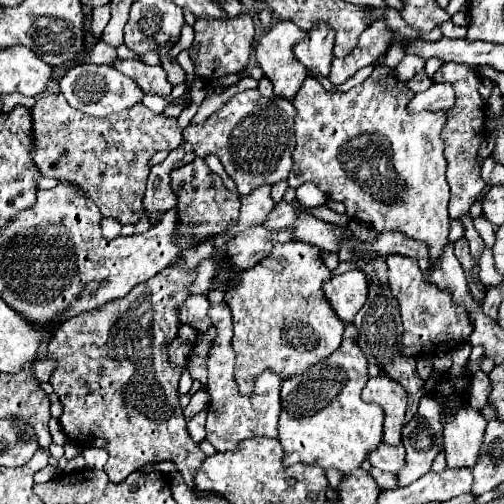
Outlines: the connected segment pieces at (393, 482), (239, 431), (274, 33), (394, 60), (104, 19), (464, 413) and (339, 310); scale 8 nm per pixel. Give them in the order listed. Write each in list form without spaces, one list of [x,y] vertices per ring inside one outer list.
[[[372,467],[369,473],[377,482],[378,486],[384,490],[393,490],[397,488],[397,478],[394,474],[380,471],[374,467]]]
[[[225,302],[221,304],[211,304],[209,306],[209,318],[213,322],[213,328],[217,330],[217,336],[213,340],[213,346],[207,354],[207,392],[209,392],[209,414],[207,414],[207,440],[215,446],[217,452],[227,452],[233,450],[241,440],[253,438],[253,436],[265,436],[265,438],[277,438],[277,420],[279,420],[279,388],[281,388],[281,378],[273,374],[271,370],[265,370],[255,378],[253,386],[253,396],[241,396],[233,378],[233,348],[231,348],[231,326],[229,320],[225,324],[223,318],[219,318],[219,312],[229,312],[219,310],[227,308]]]
[[[275,22],[273,26],[267,28],[267,32],[259,38],[259,42],[255,46],[257,64],[263,70],[263,74],[271,80],[275,96],[283,96],[287,100],[295,98],[297,90],[301,88],[303,80],[307,78],[305,66],[301,66],[301,62],[297,62],[297,58],[293,56],[293,46],[303,38],[305,38],[305,32],[299,26],[295,26],[293,22]]]
[[[395,40],[395,42],[397,42],[397,44],[387,52],[389,56],[385,56],[385,64],[387,64],[387,66],[391,66],[391,68],[395,68],[395,66],[403,60],[403,56],[405,56],[405,54],[403,54],[403,50],[401,50],[403,46],[399,46],[399,42],[401,42],[401,40]]]
[[[105,4],[101,8],[95,8],[93,10],[93,22],[91,22],[91,34],[95,38],[99,38],[103,28],[107,26],[107,22],[109,22],[109,4]]]
[[[469,404],[461,406],[457,414],[449,416],[443,438],[449,468],[473,468],[481,454],[481,438],[487,420]]]
[[[357,270],[345,272],[341,276],[333,276],[329,282],[325,282],[323,294],[329,300],[329,304],[333,304],[335,314],[343,322],[351,324],[355,314],[367,302],[369,282],[363,272],[357,272]]]

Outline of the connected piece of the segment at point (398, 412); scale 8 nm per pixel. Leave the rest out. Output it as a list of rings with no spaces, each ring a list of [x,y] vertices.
[[[377,376],[369,378],[361,396],[365,402],[375,402],[383,408],[383,442],[389,446],[397,446],[401,442],[401,428],[407,410],[405,390],[401,390],[401,386],[389,376]]]

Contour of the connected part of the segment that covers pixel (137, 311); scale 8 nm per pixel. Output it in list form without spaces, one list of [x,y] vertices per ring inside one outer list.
[[[169,266],[147,282],[137,284],[125,298],[107,302],[97,310],[71,318],[65,326],[57,328],[55,336],[49,342],[47,358],[53,358],[57,362],[57,368],[49,382],[65,408],[59,422],[65,434],[73,442],[77,442],[81,450],[99,446],[109,452],[105,472],[109,476],[109,482],[113,484],[123,482],[131,472],[147,462],[171,460],[177,472],[183,476],[185,484],[193,488],[193,474],[205,460],[205,454],[189,438],[187,422],[183,418],[183,410],[179,408],[177,388],[183,368],[169,366],[167,358],[167,346],[177,336],[177,330],[181,326],[177,318],[179,306],[187,300],[193,278],[193,270]]]

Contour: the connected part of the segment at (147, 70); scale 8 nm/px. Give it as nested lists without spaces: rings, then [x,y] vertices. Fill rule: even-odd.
[[[115,58],[111,66],[123,72],[125,76],[133,78],[145,94],[167,96],[171,92],[171,84],[167,82],[167,74],[161,66],[147,66],[139,60],[121,60],[121,58]]]

